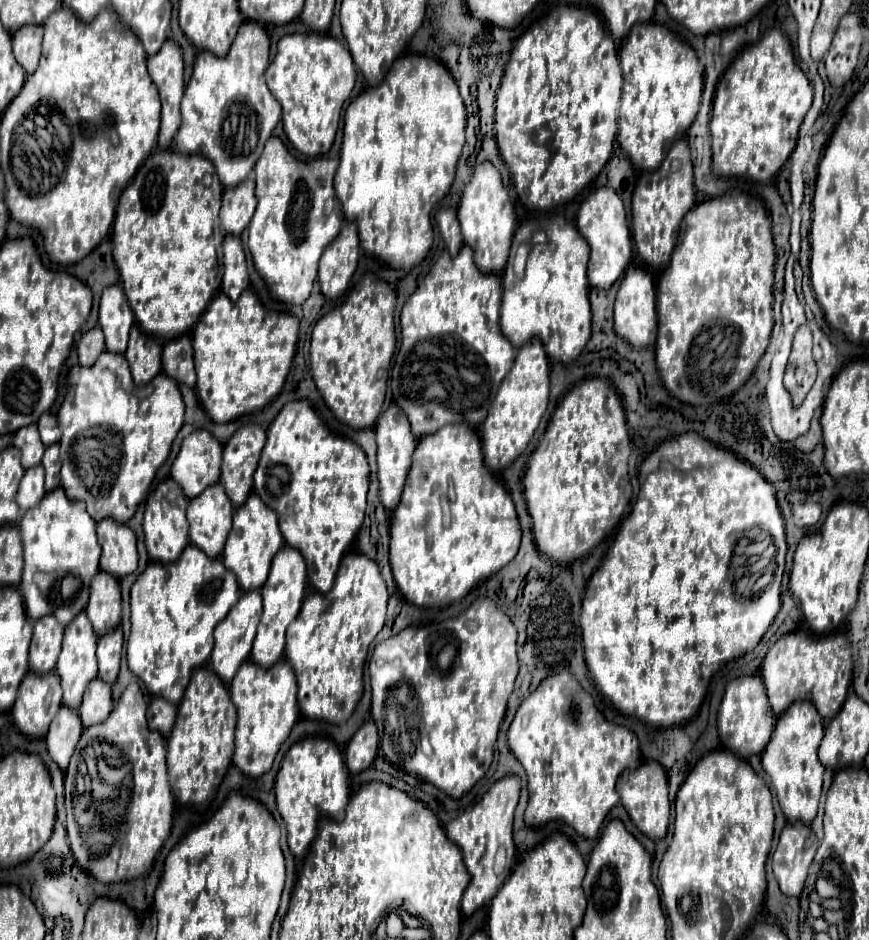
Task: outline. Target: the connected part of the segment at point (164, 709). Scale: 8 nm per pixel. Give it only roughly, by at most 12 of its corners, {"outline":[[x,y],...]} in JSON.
{"outline":[[152,699],[146,717],[150,729],[170,735],[176,705]]}

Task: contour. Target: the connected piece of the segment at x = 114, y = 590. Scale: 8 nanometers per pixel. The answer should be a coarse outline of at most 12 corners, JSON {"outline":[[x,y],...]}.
{"outline":[[92,581],[86,615],[100,637],[120,625],[120,583]]}

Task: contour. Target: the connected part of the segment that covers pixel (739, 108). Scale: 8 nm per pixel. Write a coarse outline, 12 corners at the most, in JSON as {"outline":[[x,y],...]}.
{"outline":[[768,31],[718,81],[714,177],[772,181],[812,85]]}

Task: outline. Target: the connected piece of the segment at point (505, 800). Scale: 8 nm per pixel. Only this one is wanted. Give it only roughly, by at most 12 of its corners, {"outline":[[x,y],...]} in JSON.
{"outline":[[506,775],[444,827],[462,851],[470,917],[494,899],[500,845],[514,863],[512,819],[520,779]]}

